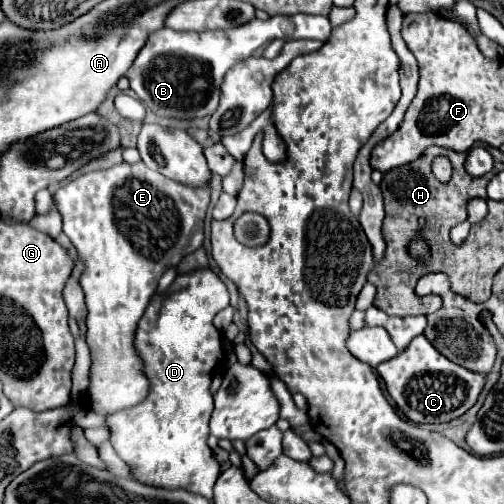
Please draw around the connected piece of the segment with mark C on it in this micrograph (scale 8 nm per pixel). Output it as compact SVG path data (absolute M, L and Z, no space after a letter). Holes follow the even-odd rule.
M417 335L407 349L403 349L397 357L381 363L377 373L385 381L387 393L399 407L399 411L415 423L445 423L459 415L463 415L469 407L475 405L483 385L485 375L473 373L455 365L447 357L443 357L427 339L425 335ZM427 377L439 377L429 379Z

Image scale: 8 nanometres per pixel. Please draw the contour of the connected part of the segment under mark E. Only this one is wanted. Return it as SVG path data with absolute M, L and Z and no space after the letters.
M137 161L137 163L119 163L119 165L113 165L109 169L103 169L103 171L91 171L87 175L81 175L77 177L75 181L71 181L69 185L61 187L57 193L55 193L55 199L57 199L57 207L59 207L59 213L63 217L63 233L71 239L71 243L75 245L77 253L79 253L79 259L83 261L85 269L83 269L83 275L79 279L81 287L83 287L83 293L85 293L85 305L89 309L87 313L87 343L89 343L89 349L91 349L91 387L89 387L89 395L91 395L91 401L93 401L93 411L99 413L99 415L105 415L105 413L113 413L113 411L119 411L119 409L125 409L125 407L131 407L131 405L137 405L139 401L145 399L147 395L147 389L149 389L149 383L147 383L147 377L143 375L141 371L141 359L135 355L135 349L133 349L133 335L135 335L135 329L137 329L137 321L141 319L147 303L149 303L149 297L157 291L157 281L159 277L163 275L165 269L173 267L173 265L179 265L179 261L187 255L187 253L193 253L195 249L199 249L203 245L203 219L205 219L205 213L207 213L207 205L209 205L209 189L191 189L191 187L185 187L185 185L179 185L167 177L163 177L161 173L149 169L143 161Z

